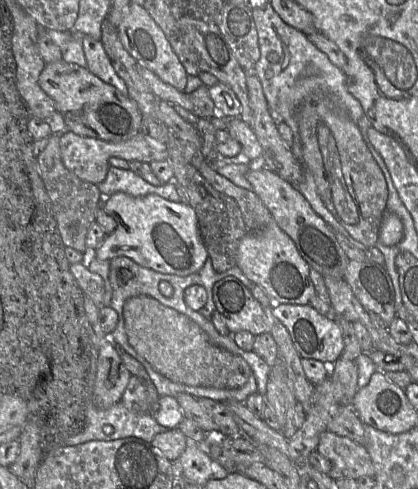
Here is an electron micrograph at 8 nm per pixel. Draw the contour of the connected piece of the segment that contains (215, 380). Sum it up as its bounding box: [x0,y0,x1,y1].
[123,295,253,389]

